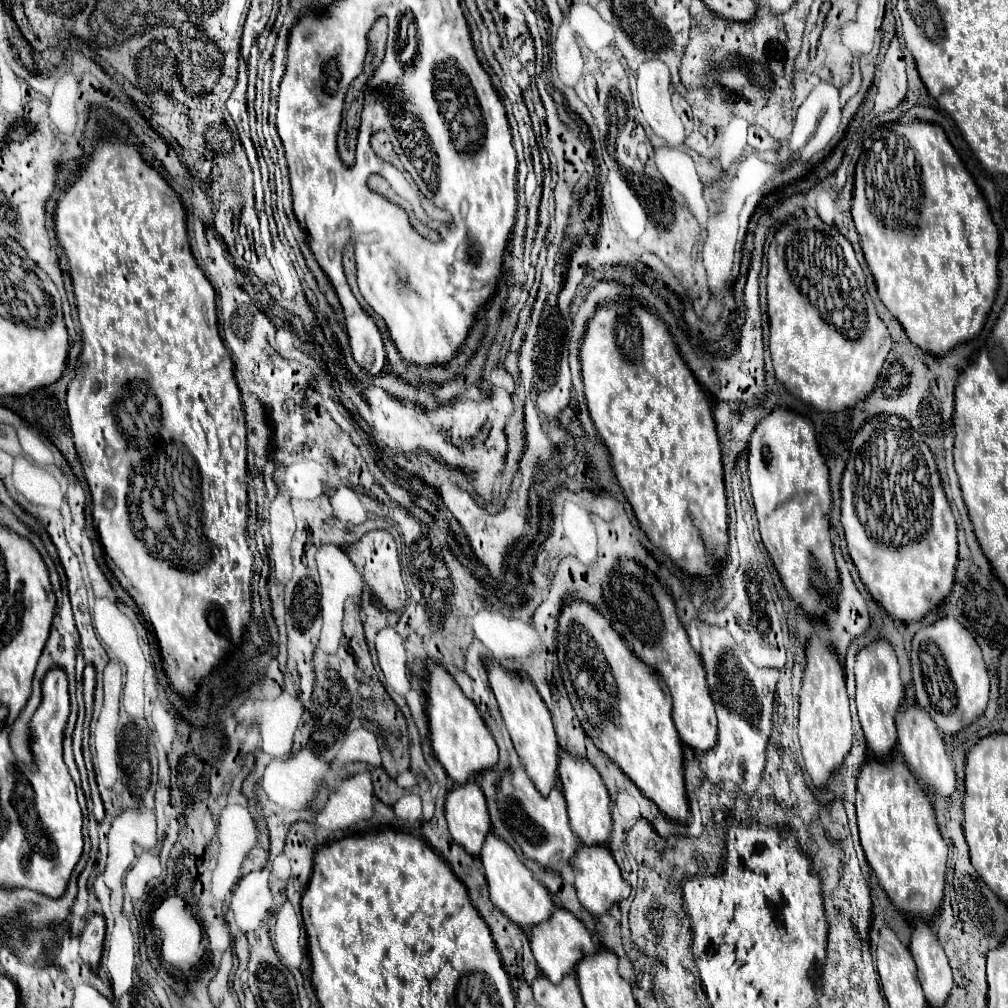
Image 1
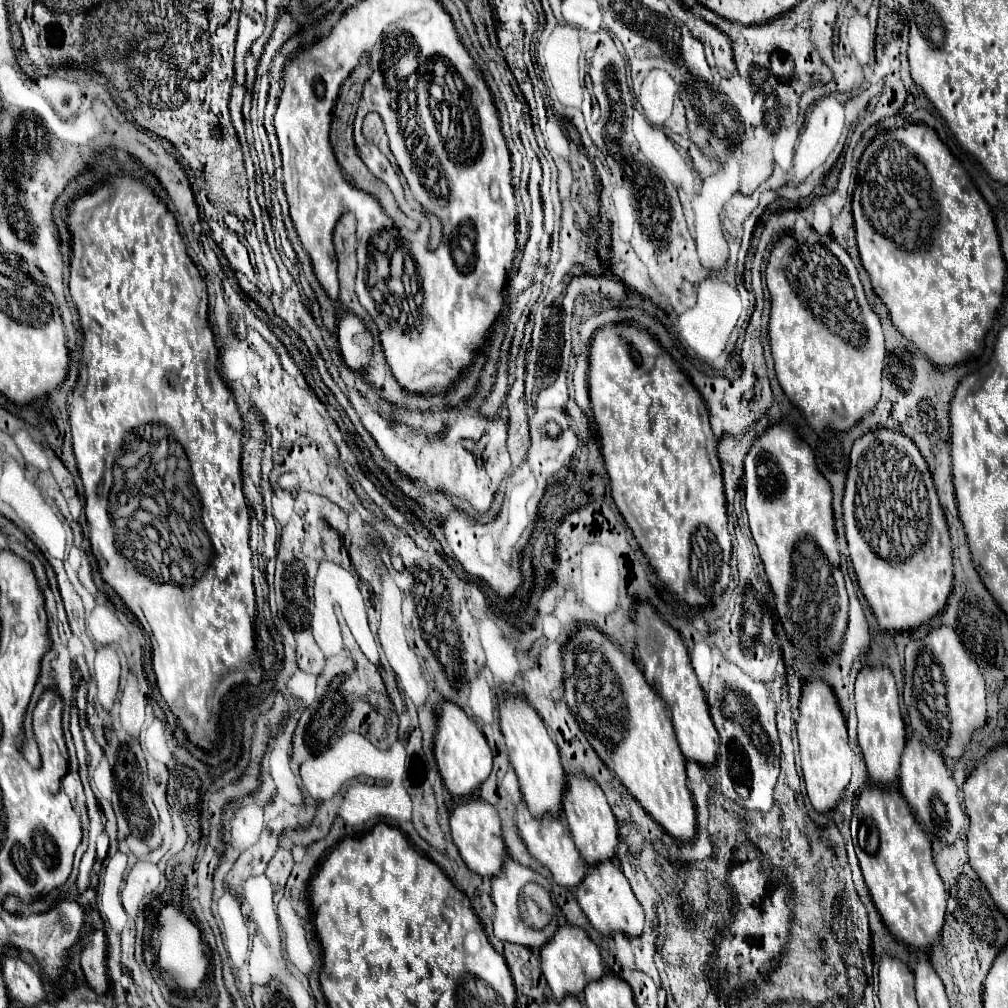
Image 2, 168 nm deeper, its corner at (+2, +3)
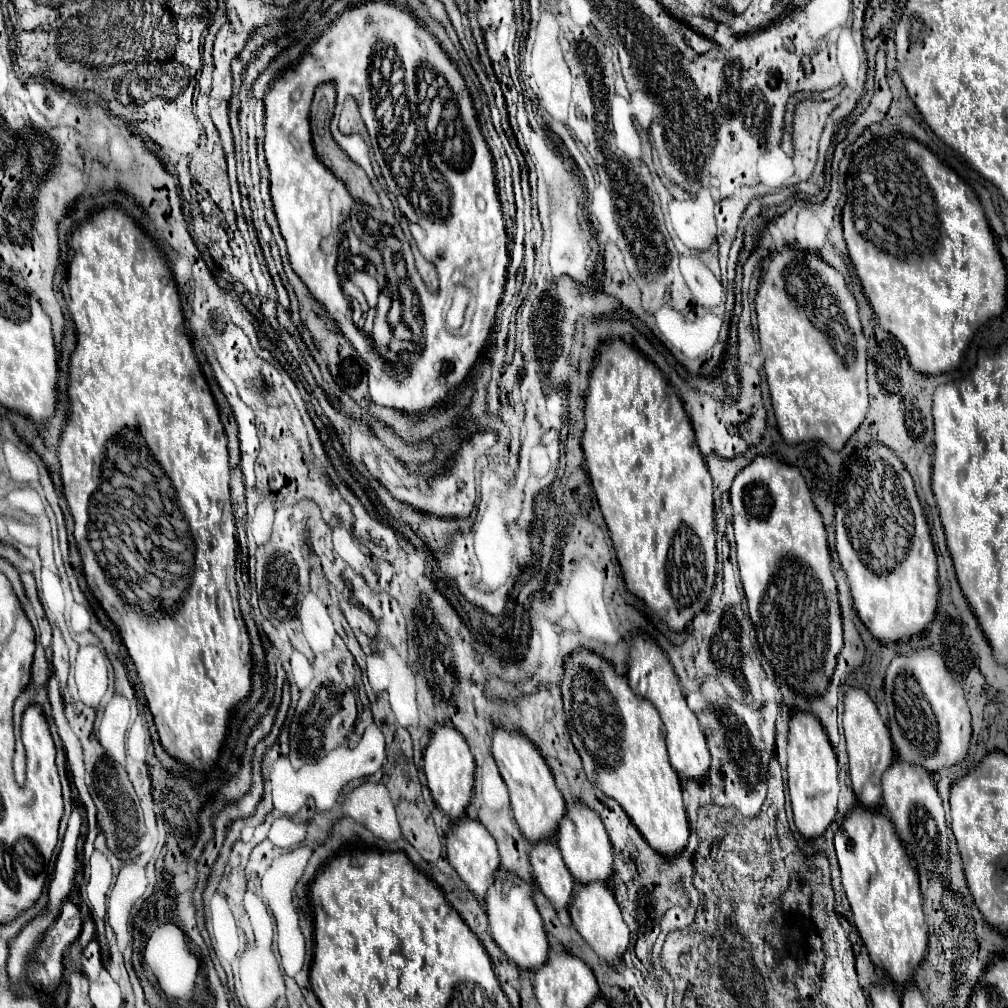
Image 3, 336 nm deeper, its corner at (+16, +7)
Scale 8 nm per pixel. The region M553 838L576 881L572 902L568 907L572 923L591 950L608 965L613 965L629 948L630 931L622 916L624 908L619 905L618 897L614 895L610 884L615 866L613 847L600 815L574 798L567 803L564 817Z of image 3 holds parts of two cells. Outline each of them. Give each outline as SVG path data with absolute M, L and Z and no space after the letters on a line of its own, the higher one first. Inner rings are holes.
M573 799L567 803L564 817L553 836L557 842L564 863L577 883L611 882L613 876L613 847L600 815L593 808L580 800Z
M610 882L575 883L572 902L568 907L571 920L579 935L591 950L608 965L613 965L626 952L630 943L629 927L622 916L623 906L619 905Z

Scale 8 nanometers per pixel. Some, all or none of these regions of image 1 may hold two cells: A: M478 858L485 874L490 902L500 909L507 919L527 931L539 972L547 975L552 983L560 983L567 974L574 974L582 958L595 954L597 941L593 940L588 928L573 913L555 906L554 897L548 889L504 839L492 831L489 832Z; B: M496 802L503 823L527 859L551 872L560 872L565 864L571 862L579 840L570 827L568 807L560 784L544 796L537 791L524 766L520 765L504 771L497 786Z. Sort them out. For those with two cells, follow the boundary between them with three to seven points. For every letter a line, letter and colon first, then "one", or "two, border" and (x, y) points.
A: two, border (554, 905), (549, 917), (530, 926), (526, 930)
B: one

